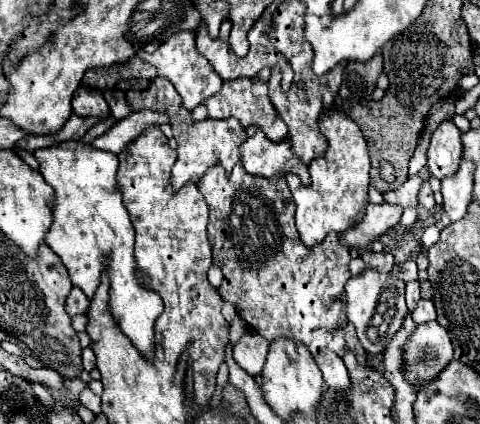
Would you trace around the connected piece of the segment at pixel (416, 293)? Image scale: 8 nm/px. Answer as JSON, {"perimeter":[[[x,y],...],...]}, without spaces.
{"perimeter":[[[418,280],[406,282],[406,304],[408,304],[408,308],[414,310],[418,300],[420,300],[420,282]]]}

